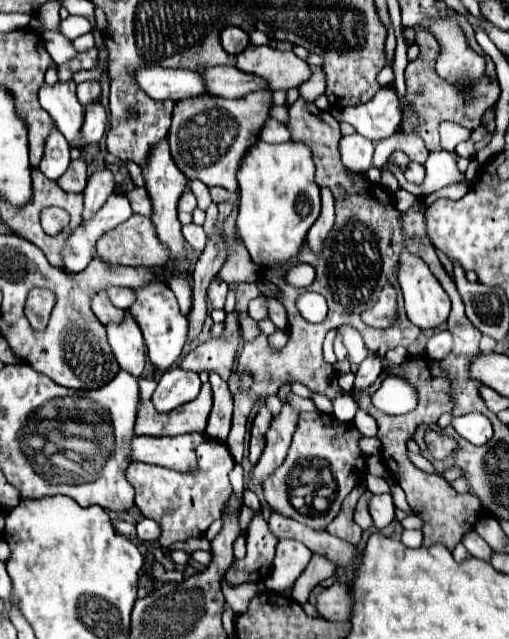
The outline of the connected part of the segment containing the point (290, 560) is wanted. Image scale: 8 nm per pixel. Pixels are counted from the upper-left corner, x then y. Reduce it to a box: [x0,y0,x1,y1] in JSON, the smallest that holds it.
[266,540,312,592]

